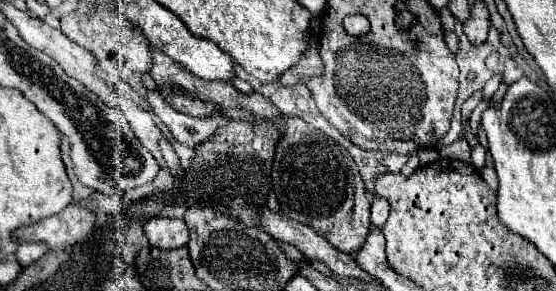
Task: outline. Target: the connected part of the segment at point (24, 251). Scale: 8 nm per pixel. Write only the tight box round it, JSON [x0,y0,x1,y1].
[17,242,47,266]

